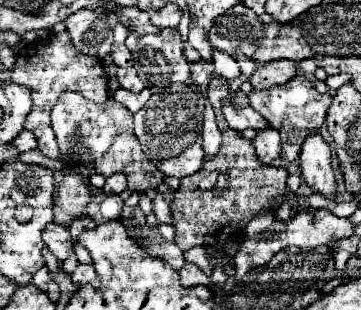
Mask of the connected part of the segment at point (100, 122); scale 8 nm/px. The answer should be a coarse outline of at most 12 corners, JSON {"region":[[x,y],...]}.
{"region":[[63,93],[51,109],[79,175],[125,173],[131,191],[163,183],[115,99]]}

